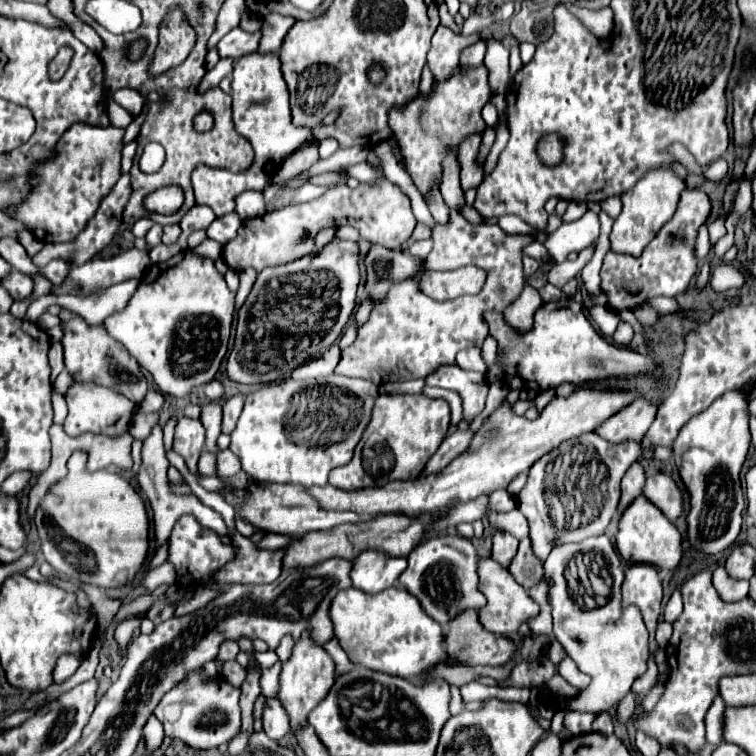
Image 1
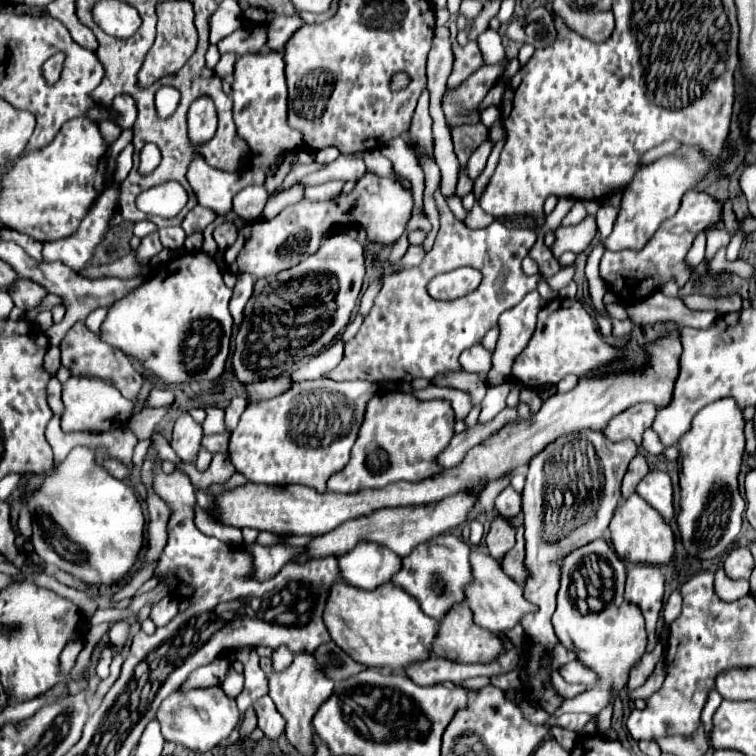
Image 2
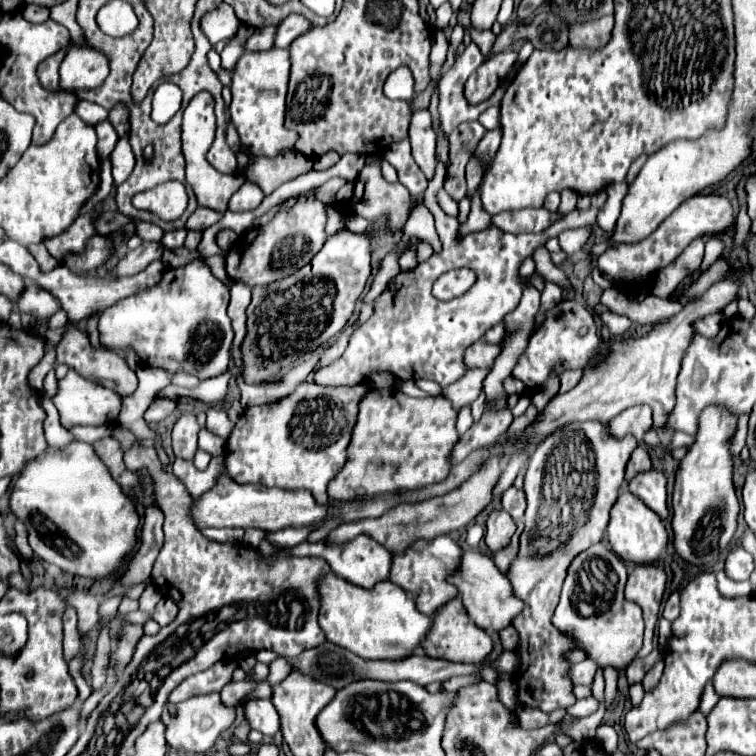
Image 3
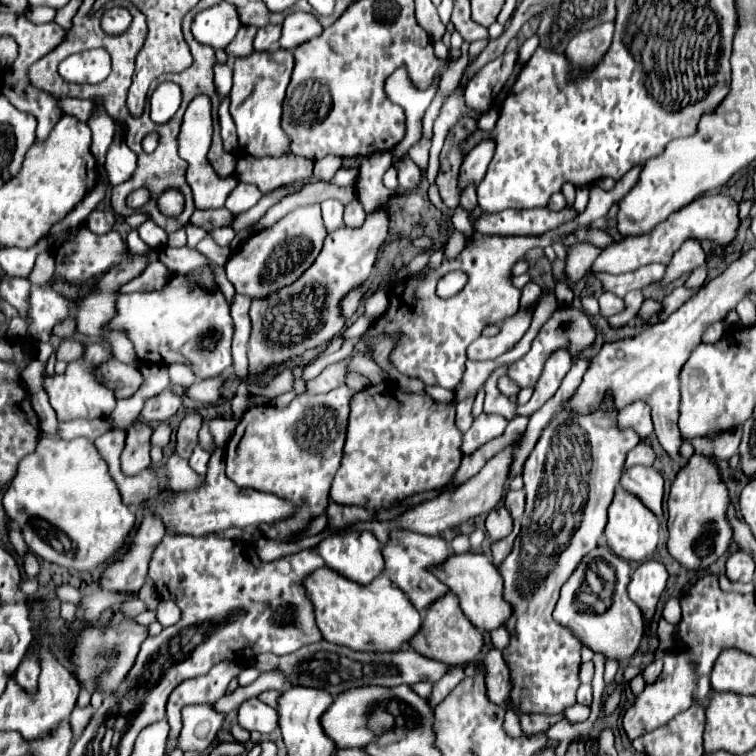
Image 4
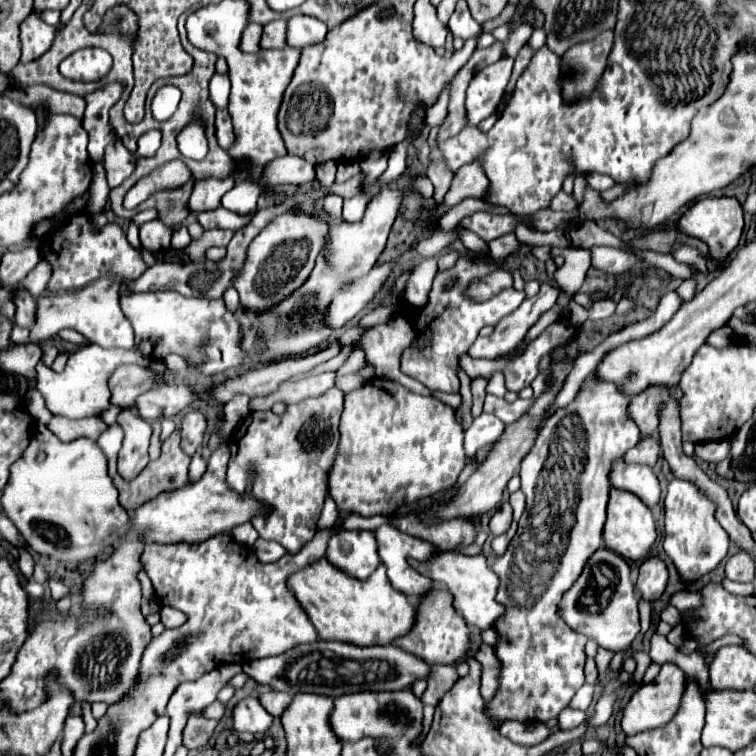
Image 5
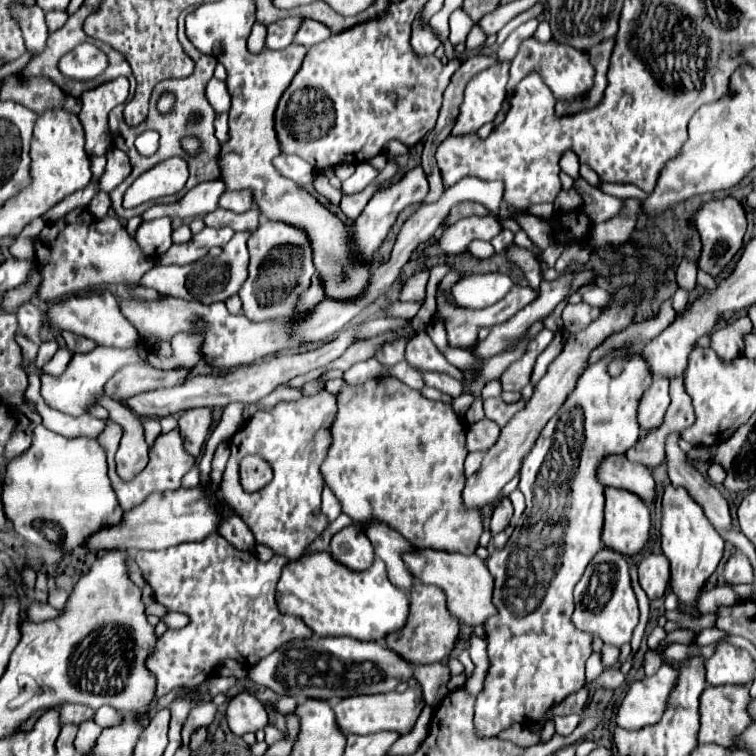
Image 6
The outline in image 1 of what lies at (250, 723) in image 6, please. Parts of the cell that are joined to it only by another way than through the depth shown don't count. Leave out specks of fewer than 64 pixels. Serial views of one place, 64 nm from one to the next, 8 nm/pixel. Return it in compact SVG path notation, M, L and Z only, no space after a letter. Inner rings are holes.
M270 698L270 700L266 702L262 720L264 720L264 732L266 732L272 740L280 740L280 738L284 738L286 734L292 732L288 712L284 710L284 706L282 706L282 702L280 702L278 698Z

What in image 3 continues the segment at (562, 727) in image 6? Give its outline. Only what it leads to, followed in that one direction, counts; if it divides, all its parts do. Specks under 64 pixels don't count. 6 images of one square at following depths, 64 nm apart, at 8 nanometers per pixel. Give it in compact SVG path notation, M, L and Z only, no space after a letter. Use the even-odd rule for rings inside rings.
M590 696L590 698L576 700L572 706L566 708L566 712L568 712L570 716L574 716L574 718L584 718L584 716L594 714L594 712L598 710L598 706L600 706L600 702L598 702L594 696Z

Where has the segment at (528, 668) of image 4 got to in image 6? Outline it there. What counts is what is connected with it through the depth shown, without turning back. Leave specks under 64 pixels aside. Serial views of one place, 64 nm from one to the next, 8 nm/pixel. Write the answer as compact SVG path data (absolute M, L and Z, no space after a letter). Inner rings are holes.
M612 352L584 370L574 392L548 420L534 448L522 460L518 490L526 496L524 516L520 518L512 540L488 558L488 570L494 572L496 578L494 606L498 608L498 614L486 622L486 644L492 666L486 676L486 688L478 694L474 718L476 730L482 736L496 736L514 722L534 724L548 714L552 706L560 704L566 696L584 686L584 662L592 654L592 634L574 630L570 610L572 590L582 578L590 558L602 546L604 486L600 484L596 470L606 456L624 454L636 444L640 436L636 402L652 382L652 378L646 378L646 362L642 362L642 358L632 358L618 378L610 378L606 374L606 362L614 358L614 354L622 352Z

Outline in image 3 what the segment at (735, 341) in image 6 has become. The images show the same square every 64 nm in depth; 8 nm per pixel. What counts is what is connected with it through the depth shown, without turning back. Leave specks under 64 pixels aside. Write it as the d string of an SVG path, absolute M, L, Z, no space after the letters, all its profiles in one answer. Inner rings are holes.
M710 314L710 316L706 316L706 318L700 318L700 320L694 324L694 328L696 328L696 332L700 332L702 336L712 338L712 336L716 336L716 334L718 334L722 320L724 320L724 316Z

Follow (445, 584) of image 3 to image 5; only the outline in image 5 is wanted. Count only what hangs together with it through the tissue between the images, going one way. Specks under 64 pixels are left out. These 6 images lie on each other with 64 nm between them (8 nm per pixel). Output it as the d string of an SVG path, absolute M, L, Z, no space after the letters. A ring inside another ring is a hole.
M384 524L380 528L374 530L376 538L378 538L378 554L384 562L384 566L388 568L388 578L392 582L392 586L400 592L404 592L406 596L414 598L414 600L422 600L422 596L426 592L430 592L434 588L434 582L426 576L420 576L420 572L410 564L410 560L418 560L418 562L426 562L430 558L434 558L438 554L438 546L434 546L432 542L426 542L422 538L416 538L416 536L410 536L406 532L400 532L396 526L390 526L390 524Z

